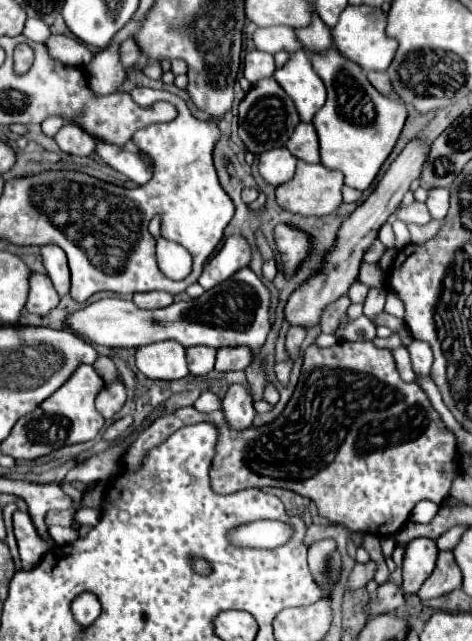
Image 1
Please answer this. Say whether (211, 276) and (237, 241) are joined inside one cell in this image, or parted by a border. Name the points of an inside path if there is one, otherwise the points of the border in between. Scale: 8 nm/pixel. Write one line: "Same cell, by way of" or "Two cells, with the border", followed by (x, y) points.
Same cell, by way of (213, 272)

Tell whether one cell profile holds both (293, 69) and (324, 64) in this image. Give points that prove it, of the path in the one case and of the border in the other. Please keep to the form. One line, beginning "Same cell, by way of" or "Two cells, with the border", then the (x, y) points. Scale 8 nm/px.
Two cells, with the border (309, 55), (314, 65), (315, 73), (319, 74), (326, 87), (326, 103), (315, 113), (312, 122)

